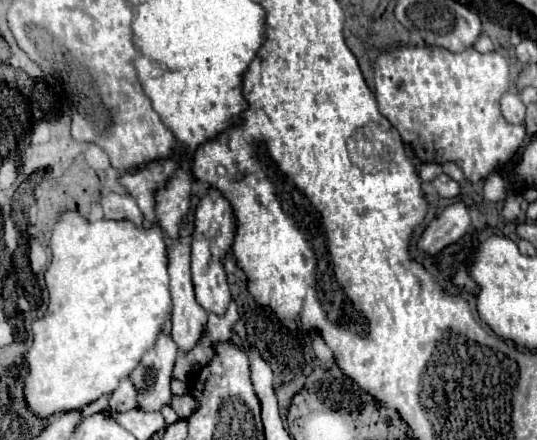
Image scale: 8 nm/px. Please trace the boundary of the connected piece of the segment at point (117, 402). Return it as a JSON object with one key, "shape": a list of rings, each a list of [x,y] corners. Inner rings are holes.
{"shape":[[[122,380],[122,384],[112,392],[108,406],[116,412],[128,412],[134,410],[134,386],[130,384],[130,380]]]}

